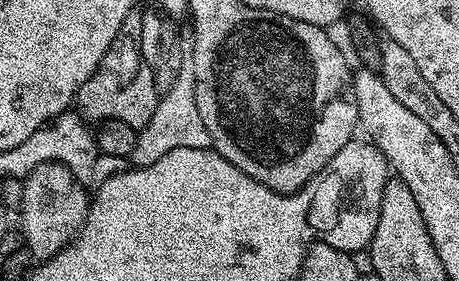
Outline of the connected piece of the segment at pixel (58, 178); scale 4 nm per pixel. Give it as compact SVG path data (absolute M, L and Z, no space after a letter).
M56 161L41 163L28 177L22 178L23 185L23 215L21 217L20 230L26 240L26 245L31 251L32 258L37 261L44 261L55 257L76 236L82 225L87 220L87 206L89 204L89 193L86 193L84 182L79 181L65 167Z

